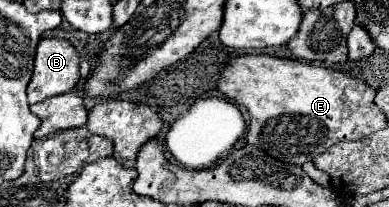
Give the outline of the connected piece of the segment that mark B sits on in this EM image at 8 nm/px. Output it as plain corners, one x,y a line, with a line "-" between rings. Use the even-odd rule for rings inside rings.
40,39
34,73
28,83
28,101
38,103
52,95
72,91
80,79
80,55
66,39

